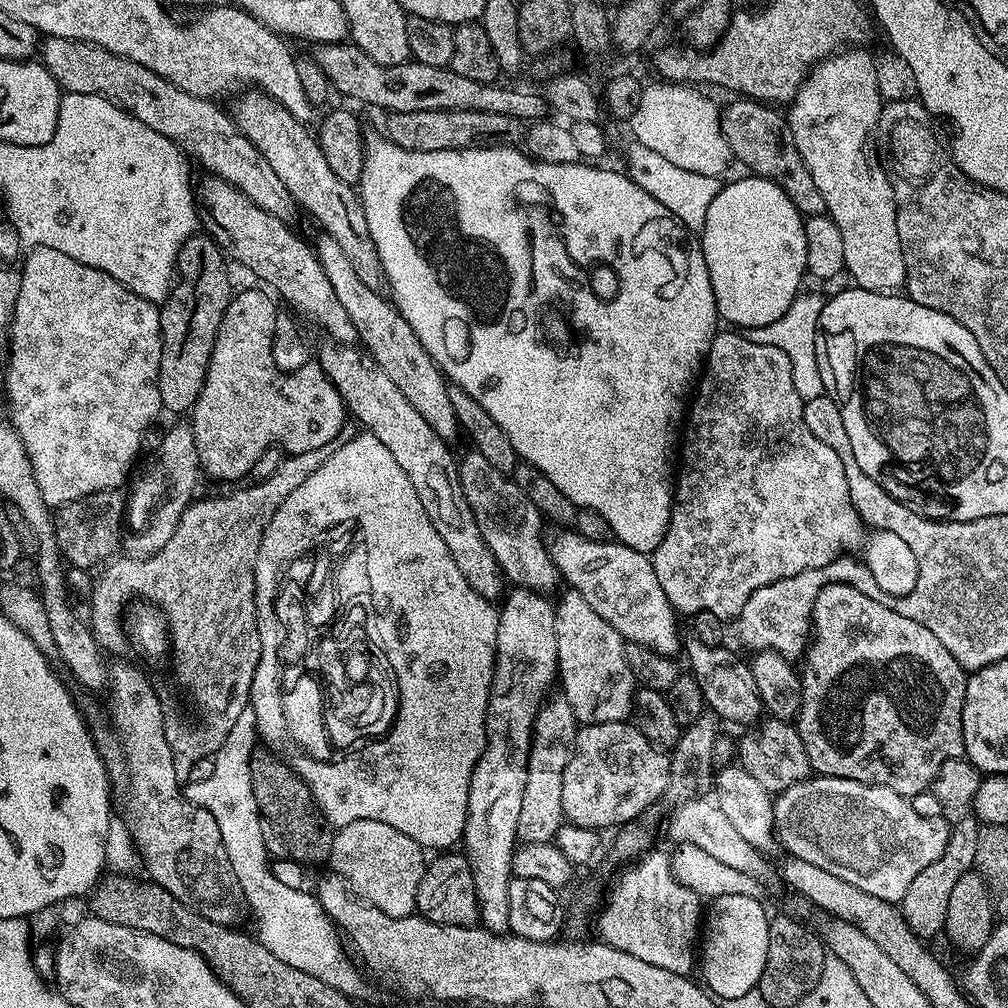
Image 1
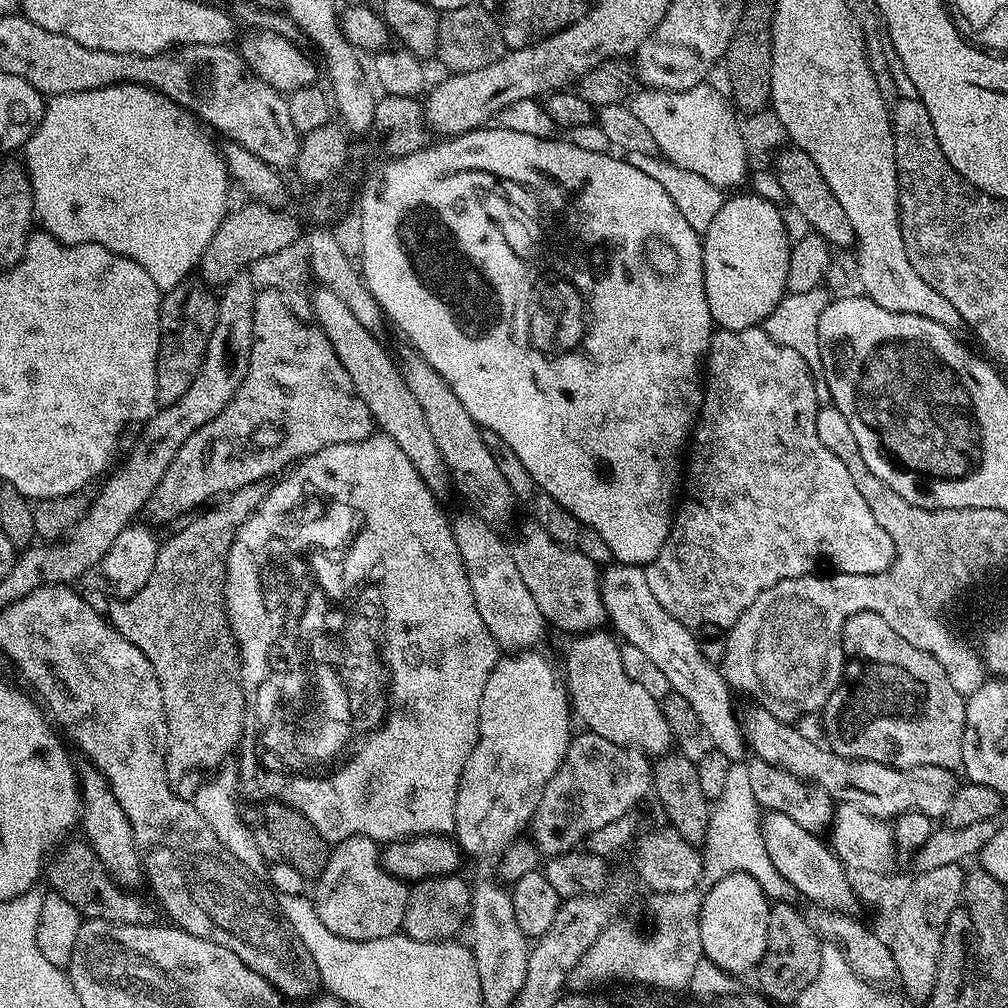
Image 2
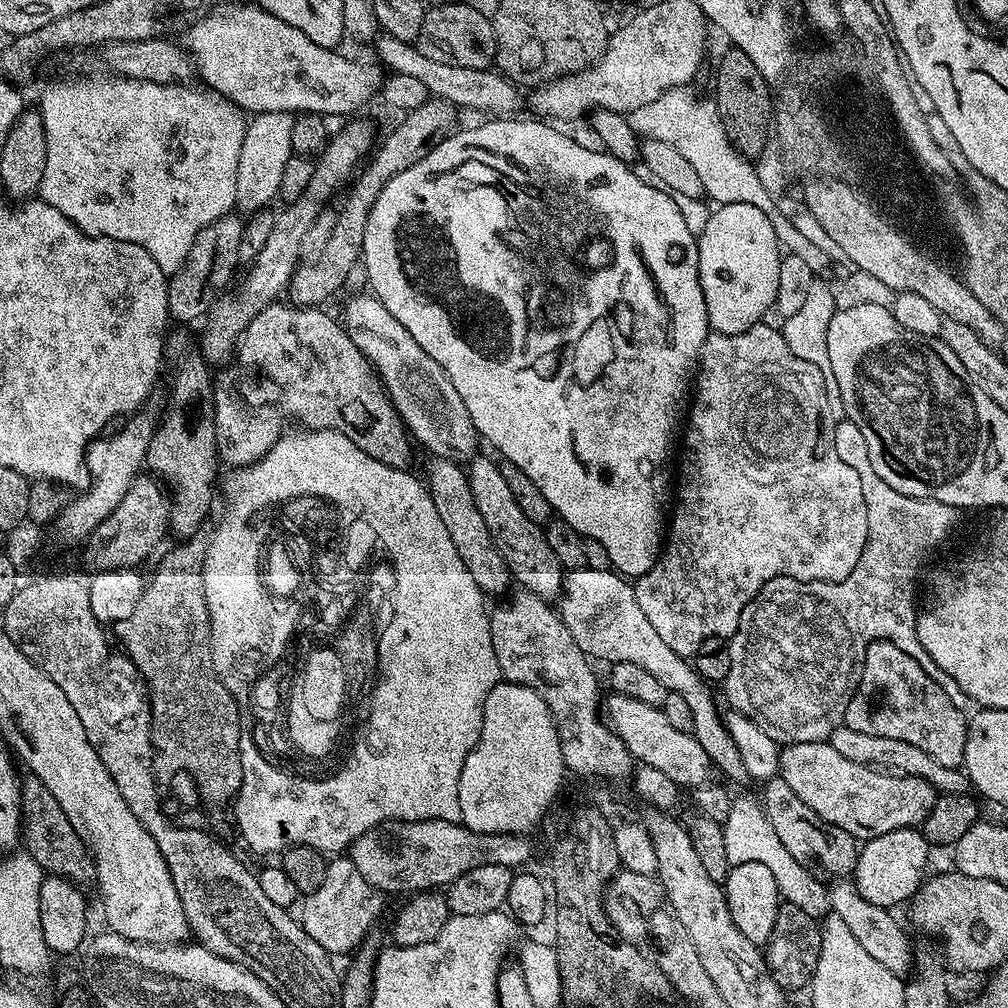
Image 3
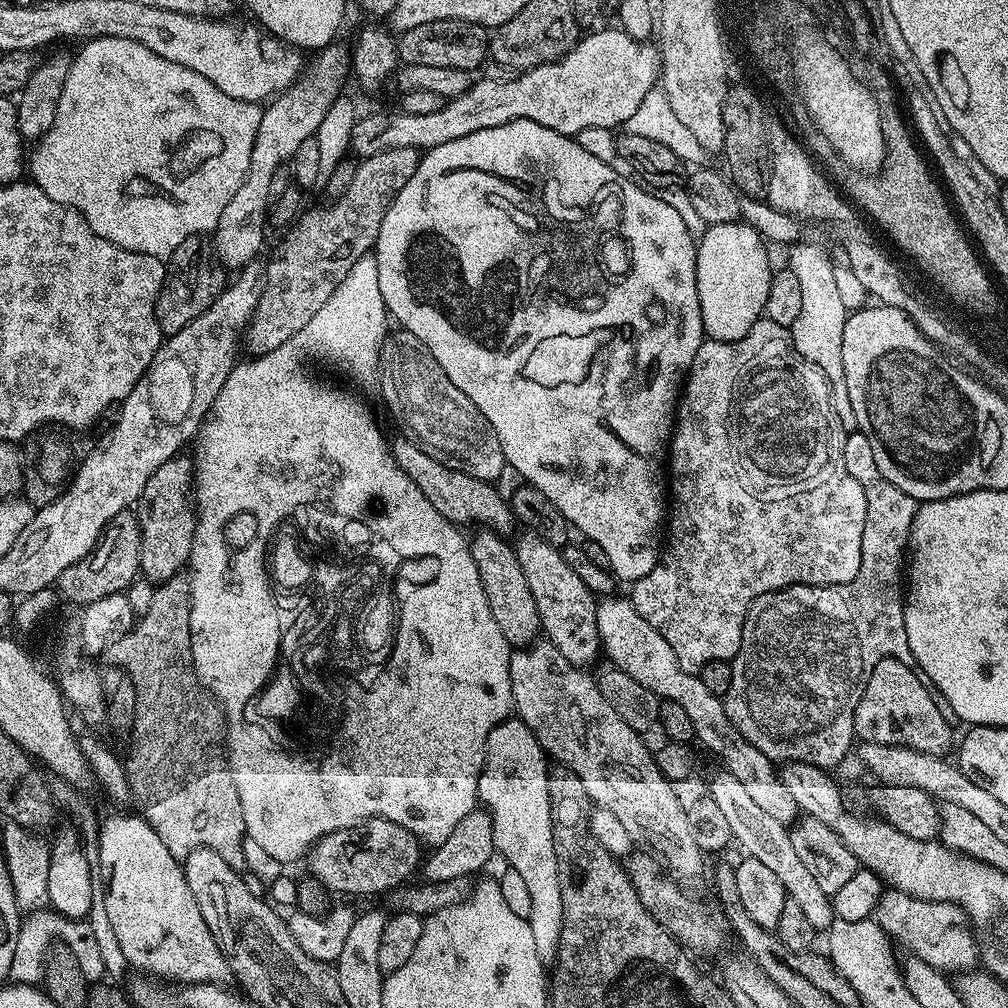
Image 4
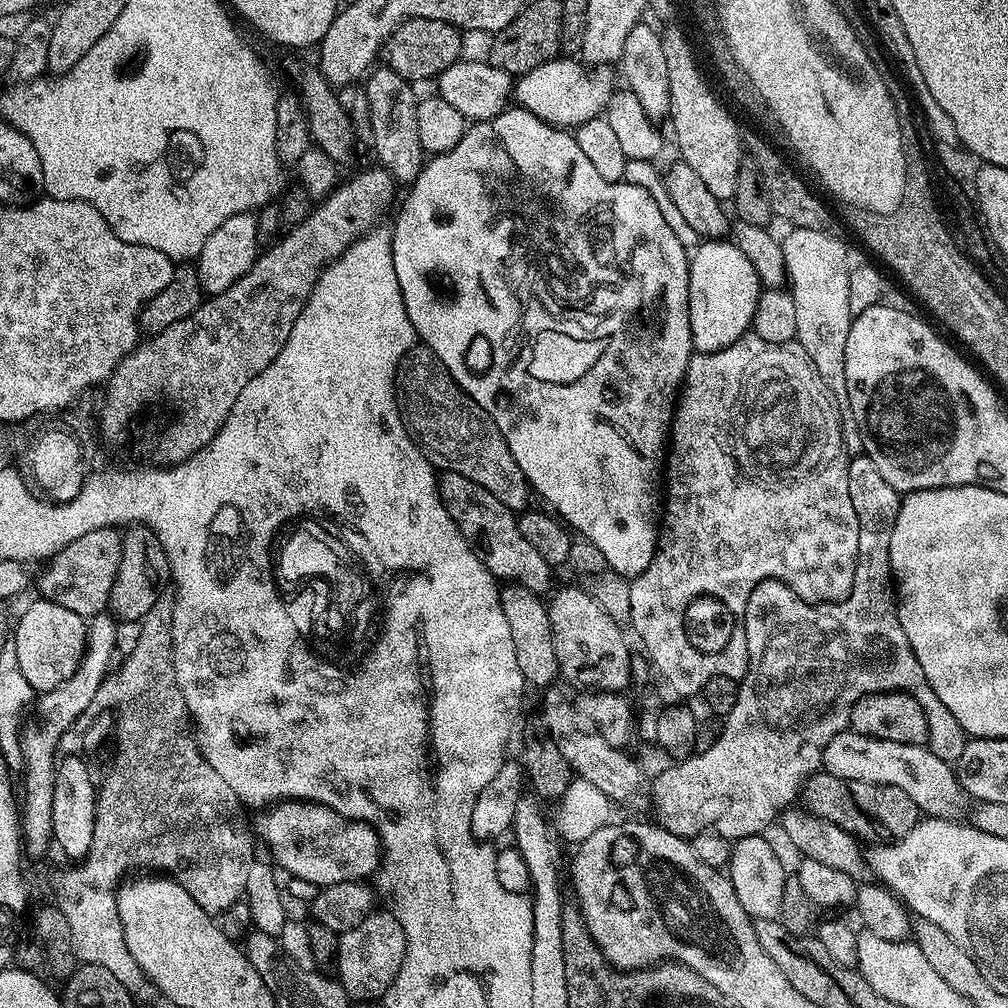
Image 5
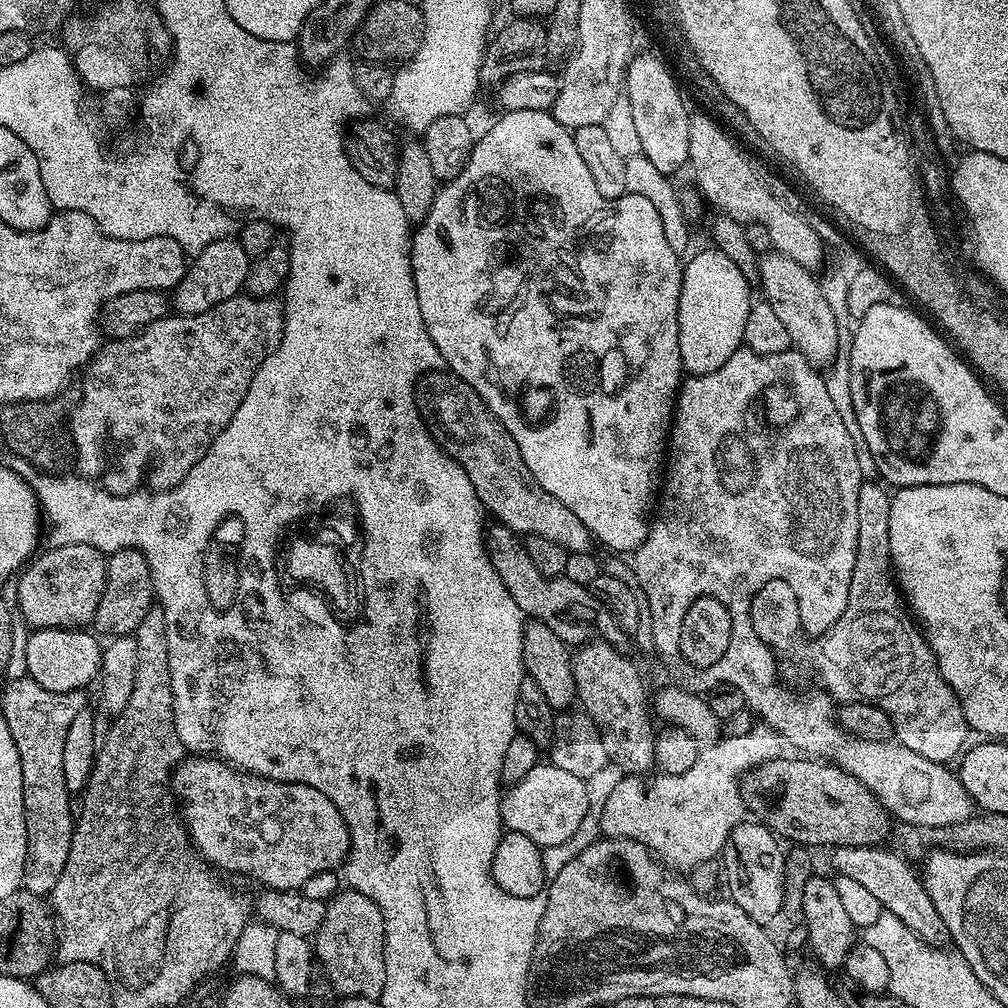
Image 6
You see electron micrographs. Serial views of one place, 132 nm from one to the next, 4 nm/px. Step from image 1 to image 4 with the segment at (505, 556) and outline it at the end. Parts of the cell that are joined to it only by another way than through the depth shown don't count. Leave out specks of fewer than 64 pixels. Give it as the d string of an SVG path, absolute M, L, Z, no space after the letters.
M613 594L601 599L596 606L596 617L598 618L598 634L600 635L600 646L605 657L609 656L611 667L617 668L619 672L630 674L634 682L642 682L646 690L650 690L661 701L673 700L690 714L690 722L694 725L694 737L704 748L709 748L714 755L720 756L723 767L734 778L738 778L748 797L761 808L764 813L771 814L776 821L785 826L791 825L797 819L798 809L790 790L782 786L780 777L773 765L730 722L730 718L724 709L724 701L721 697L710 694L705 684L695 672L682 670L682 666L676 661L674 650L670 650L670 642L638 614L636 607L632 605L631 599Z

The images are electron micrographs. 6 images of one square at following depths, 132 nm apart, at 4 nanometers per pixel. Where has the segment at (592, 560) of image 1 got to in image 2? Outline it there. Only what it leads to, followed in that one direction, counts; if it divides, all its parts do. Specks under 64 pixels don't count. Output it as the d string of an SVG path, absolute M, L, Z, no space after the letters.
M615 562L607 565L600 577L600 597L604 603L607 623L616 627L615 635L623 643L638 646L638 650L644 651L658 665L658 670L666 674L669 689L682 694L682 698L690 702L690 706L698 714L703 735L708 735L708 744L731 761L743 761L746 756L744 730L738 708L736 712L732 705L732 688L721 669L702 658L702 650L698 650L693 629L678 622L678 618L666 614L666 610L662 610L658 603L658 598L650 594L644 568L638 564Z

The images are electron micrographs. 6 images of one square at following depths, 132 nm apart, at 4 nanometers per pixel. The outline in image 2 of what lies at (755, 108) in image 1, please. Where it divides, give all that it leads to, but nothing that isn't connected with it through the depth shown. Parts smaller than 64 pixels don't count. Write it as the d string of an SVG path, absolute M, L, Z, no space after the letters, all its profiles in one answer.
M795 146L789 147L789 149L779 151L776 160L776 180L780 183L785 198L792 203L793 210L812 227L809 229L815 235L821 236L833 249L851 249L854 244L854 237L850 218L846 218L846 210L842 210L838 198L834 198L830 186L826 186L826 178L822 178L814 160Z

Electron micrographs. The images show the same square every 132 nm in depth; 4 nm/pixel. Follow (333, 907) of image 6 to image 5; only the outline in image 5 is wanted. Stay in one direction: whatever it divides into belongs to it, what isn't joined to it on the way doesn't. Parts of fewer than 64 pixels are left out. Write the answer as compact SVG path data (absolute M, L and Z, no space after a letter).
M373 910L365 920L358 922L350 930L339 933L336 945L335 971L340 985L347 990L349 997L356 1000L379 1001L394 982L406 954L406 934L391 911Z

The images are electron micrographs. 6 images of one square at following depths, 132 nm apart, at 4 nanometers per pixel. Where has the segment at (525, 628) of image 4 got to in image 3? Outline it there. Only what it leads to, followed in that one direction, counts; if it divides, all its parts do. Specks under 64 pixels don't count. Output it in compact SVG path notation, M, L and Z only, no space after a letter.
M433 455L427 459L428 465L422 471L422 476L426 481L428 497L434 502L442 523L446 525L446 531L454 542L454 550L458 550L458 558L462 558L462 566L470 570L470 578L474 578L480 591L489 597L496 596L499 592L507 593L508 584L513 583L513 578L498 546L494 546L494 538L490 538L490 530L486 530L486 518L482 518L478 506L474 506L474 494L470 494L467 471L455 460Z

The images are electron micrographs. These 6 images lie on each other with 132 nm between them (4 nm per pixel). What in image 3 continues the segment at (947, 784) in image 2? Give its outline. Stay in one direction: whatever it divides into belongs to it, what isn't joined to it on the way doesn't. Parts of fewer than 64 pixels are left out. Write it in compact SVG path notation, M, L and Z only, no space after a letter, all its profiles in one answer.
M818 742L786 744L779 749L778 775L826 822L846 830L857 841L865 842L903 828L919 829L930 814L938 795L922 777L897 775L870 764L852 762L838 754L834 746Z

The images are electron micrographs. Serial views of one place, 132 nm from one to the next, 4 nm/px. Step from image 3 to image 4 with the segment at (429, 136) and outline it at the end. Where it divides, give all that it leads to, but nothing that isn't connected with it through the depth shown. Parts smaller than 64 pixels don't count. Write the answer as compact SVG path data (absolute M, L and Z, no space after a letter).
M391 148L385 152L376 152L372 156L365 156L359 161L356 173L351 173L351 182L346 194L342 198L331 201L326 207L309 207L301 213L290 230L283 233L284 241L276 252L276 257L266 264L266 283L262 294L258 298L258 306L250 318L246 329L246 348L253 357L270 354L270 350L278 350L291 336L298 334L318 310L322 310L326 298L338 290L342 278L350 274L350 266L358 262L358 258L369 255L376 247L378 230L382 226L382 218L386 218L386 210L394 202L394 198L414 178L414 170L418 170L421 153L414 148Z

